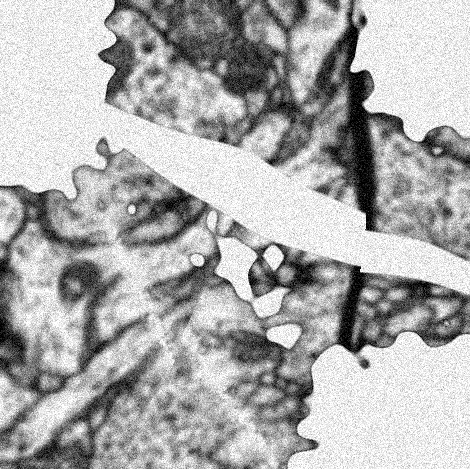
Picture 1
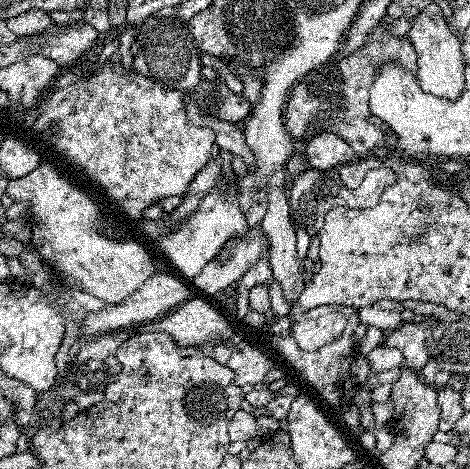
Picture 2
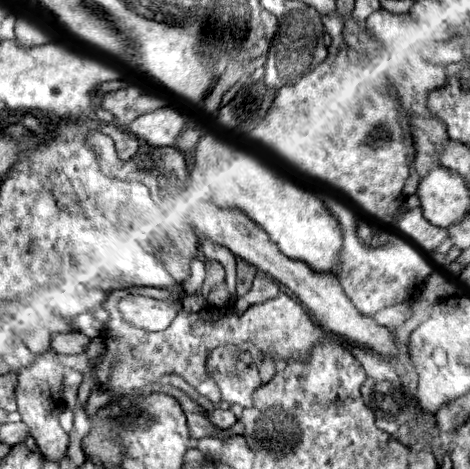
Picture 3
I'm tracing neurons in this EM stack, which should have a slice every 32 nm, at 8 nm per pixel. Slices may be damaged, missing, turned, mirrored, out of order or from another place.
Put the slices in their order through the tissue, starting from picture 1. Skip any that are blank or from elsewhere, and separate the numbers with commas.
1, 3, 2

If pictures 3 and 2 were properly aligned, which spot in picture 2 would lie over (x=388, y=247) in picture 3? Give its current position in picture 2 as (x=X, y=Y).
(x=91, y=235)

